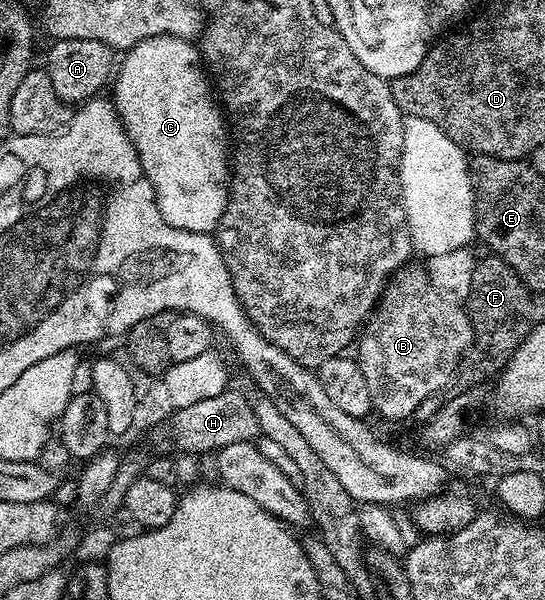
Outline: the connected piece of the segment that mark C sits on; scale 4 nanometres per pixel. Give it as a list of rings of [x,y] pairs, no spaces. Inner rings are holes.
[[[165,34],[136,44],[125,51],[123,58],[126,59],[123,62],[121,59],[112,82],[112,101],[140,156],[144,176],[152,184],[160,216],[177,230],[213,235],[220,216],[224,216],[232,166],[228,161],[228,126],[212,93],[212,82],[204,69],[199,47],[193,41]]]

